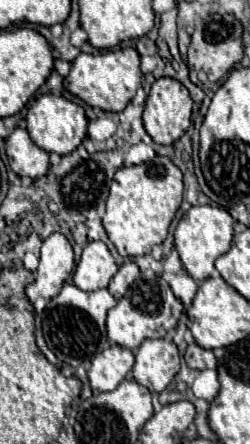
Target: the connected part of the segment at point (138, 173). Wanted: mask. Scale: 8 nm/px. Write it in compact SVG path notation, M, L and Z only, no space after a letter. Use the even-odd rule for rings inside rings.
M166 156L138 166L124 166L116 172L106 200L106 214L102 218L110 242L124 258L150 254L150 250L162 244L168 236L168 228L182 204L184 184L180 168Z

